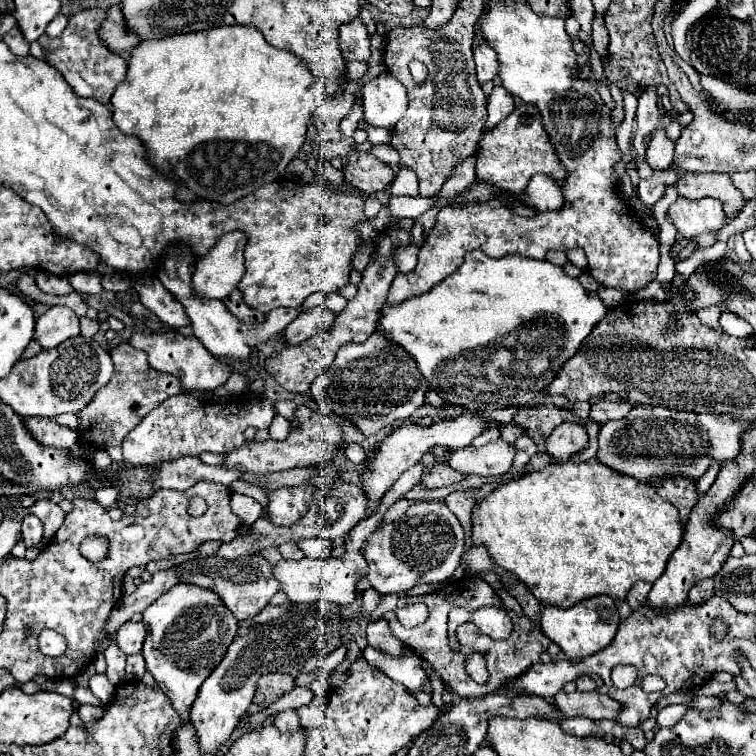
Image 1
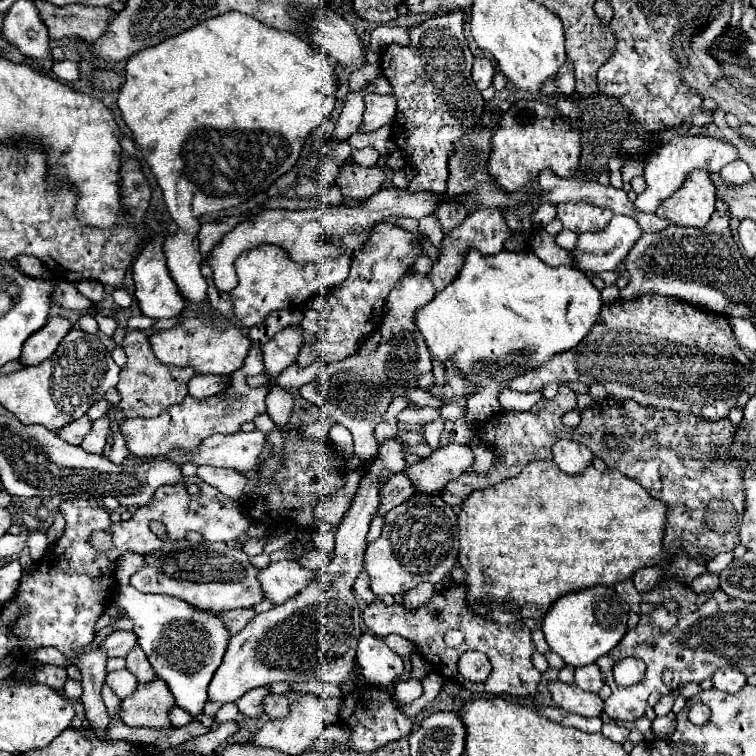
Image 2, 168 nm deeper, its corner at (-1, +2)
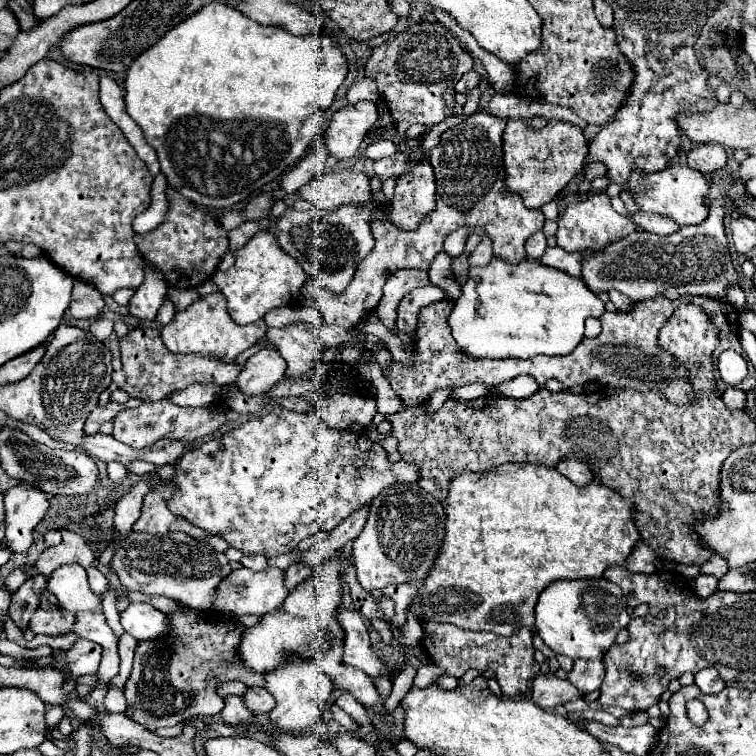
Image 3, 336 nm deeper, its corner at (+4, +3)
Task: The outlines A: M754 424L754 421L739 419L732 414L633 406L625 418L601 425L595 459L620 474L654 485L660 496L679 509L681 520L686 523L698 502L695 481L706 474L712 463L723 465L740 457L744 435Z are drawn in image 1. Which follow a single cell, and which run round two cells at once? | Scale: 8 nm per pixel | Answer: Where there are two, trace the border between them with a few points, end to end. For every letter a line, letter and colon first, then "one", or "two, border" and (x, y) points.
A: two, border (694, 481), (679, 476), (676, 479), (664, 480), (655, 486)

